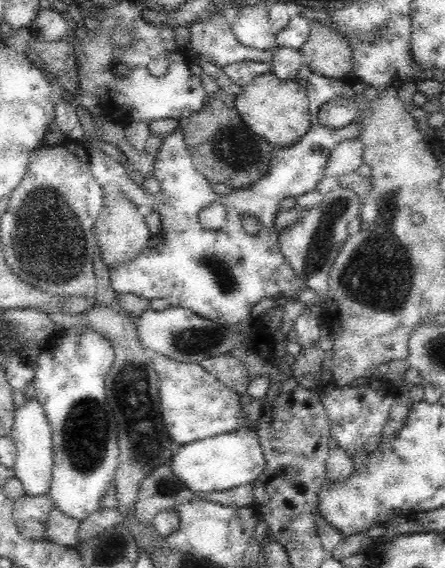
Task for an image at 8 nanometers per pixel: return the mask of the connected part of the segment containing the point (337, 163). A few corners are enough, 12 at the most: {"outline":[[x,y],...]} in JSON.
{"outline":[[360,138],[338,143],[325,176],[339,178],[363,165]]}

